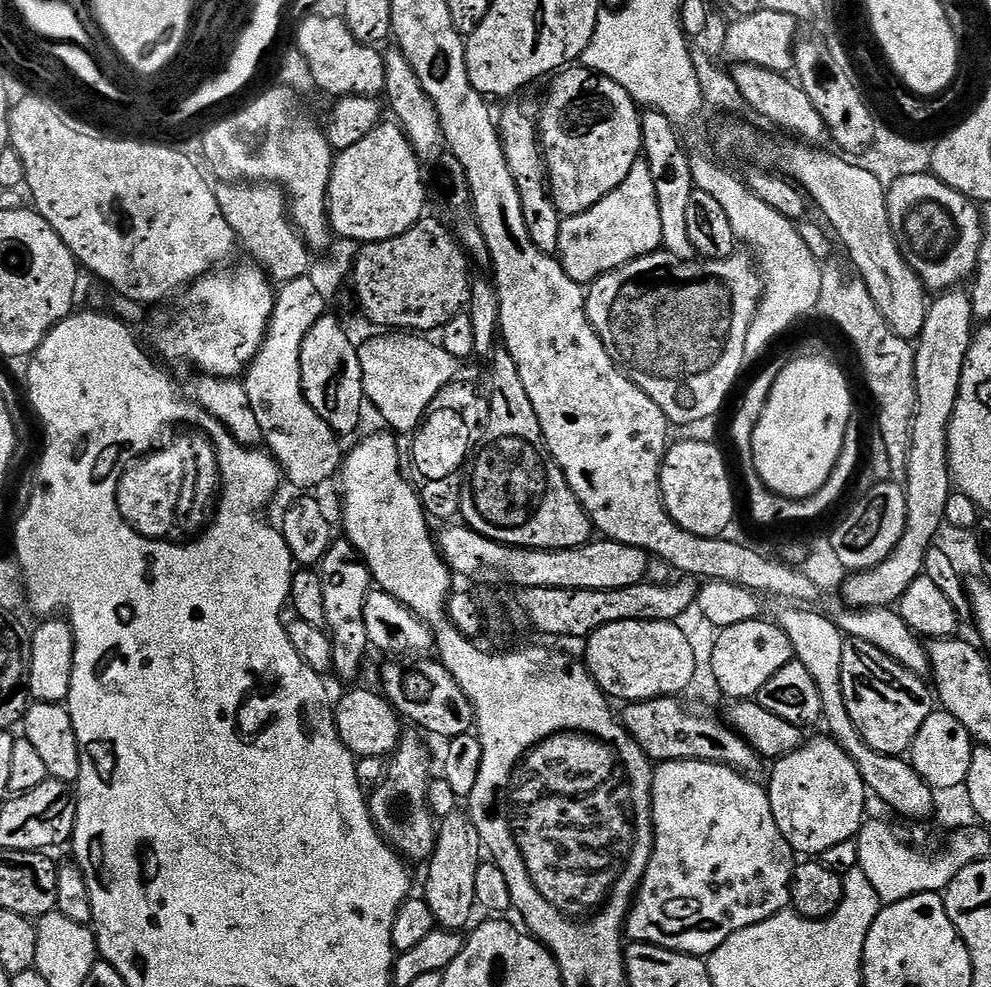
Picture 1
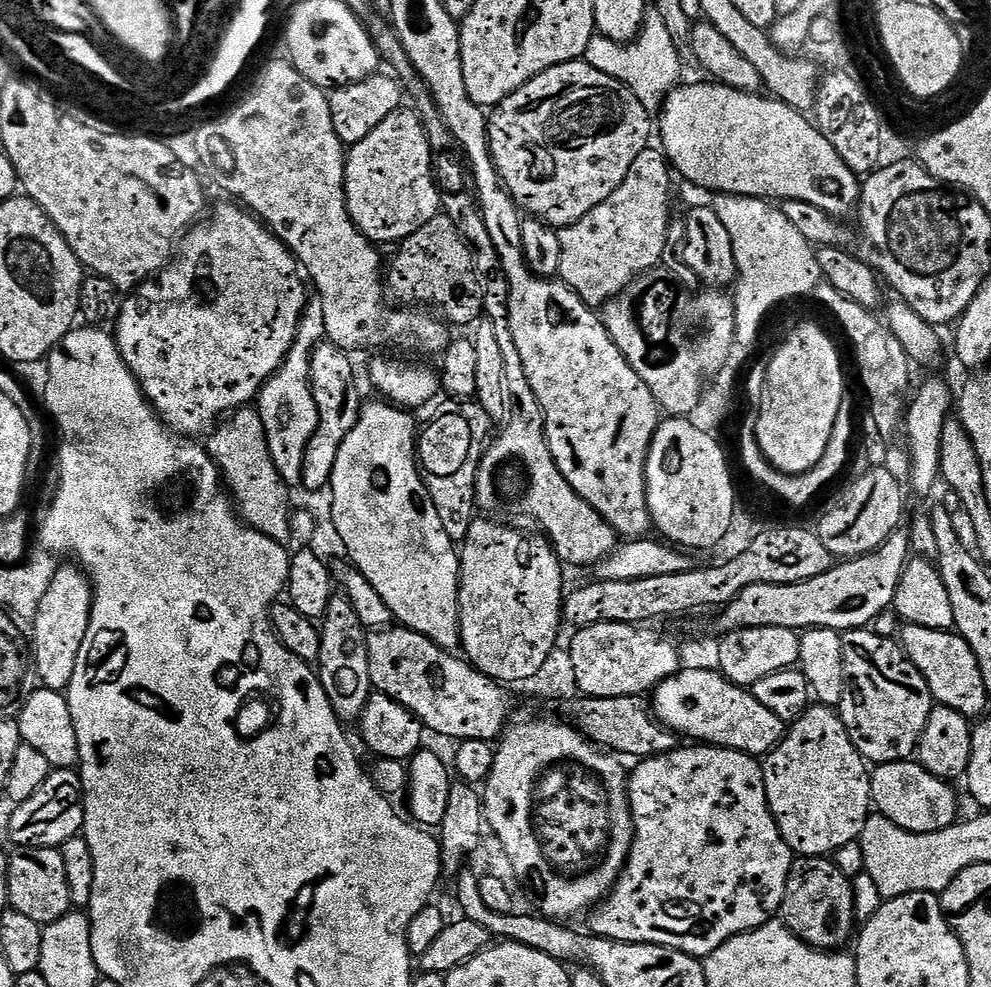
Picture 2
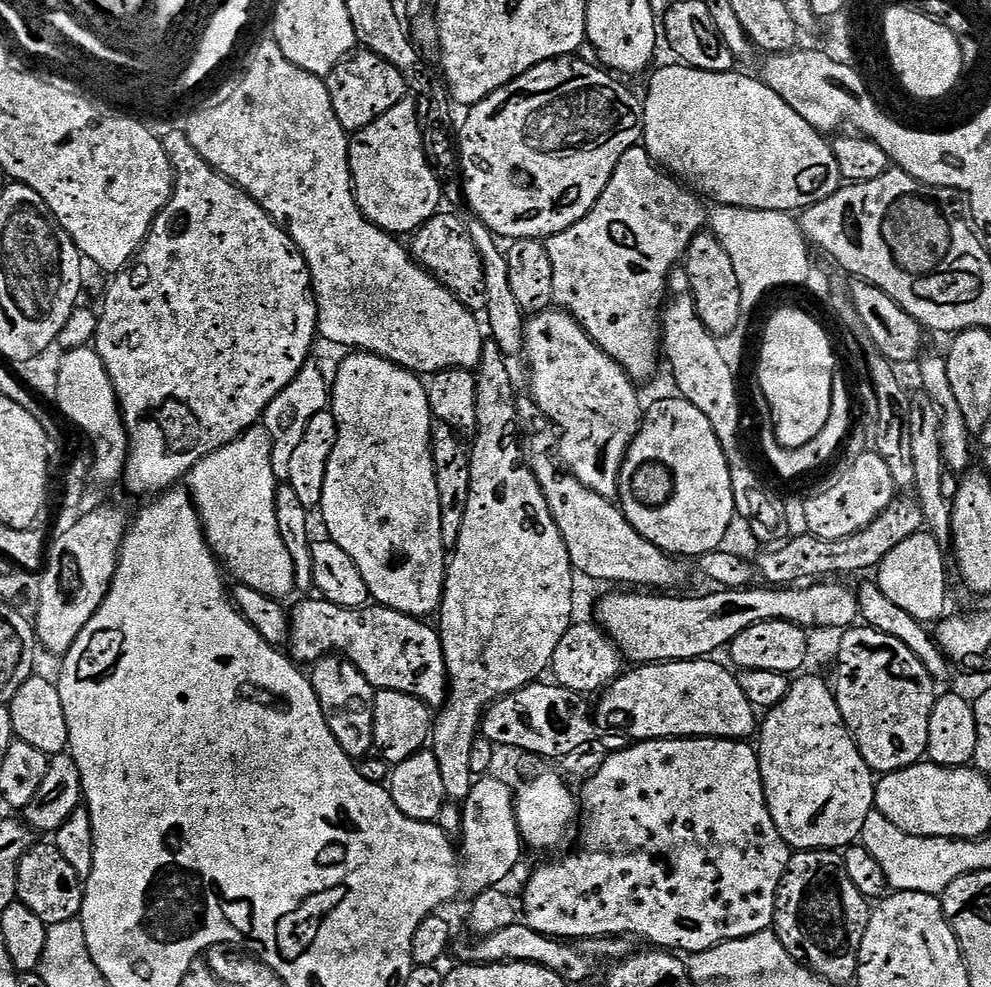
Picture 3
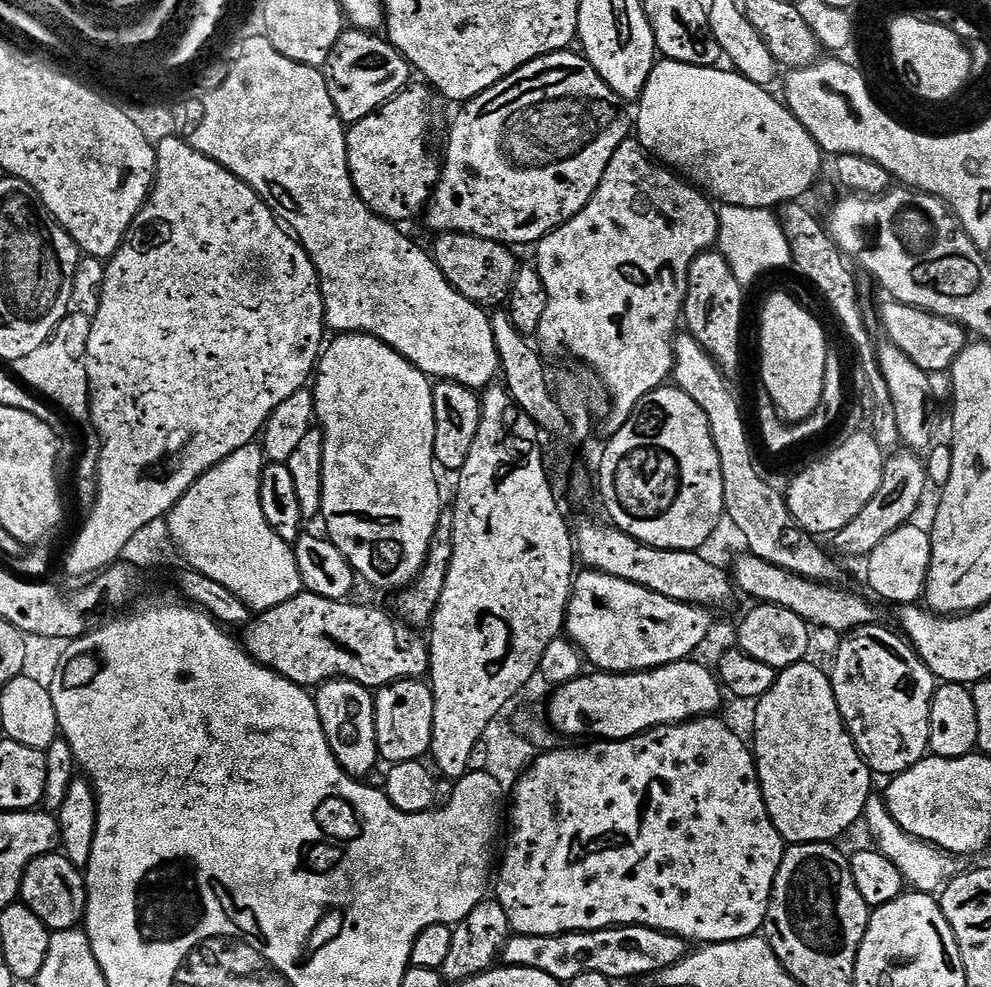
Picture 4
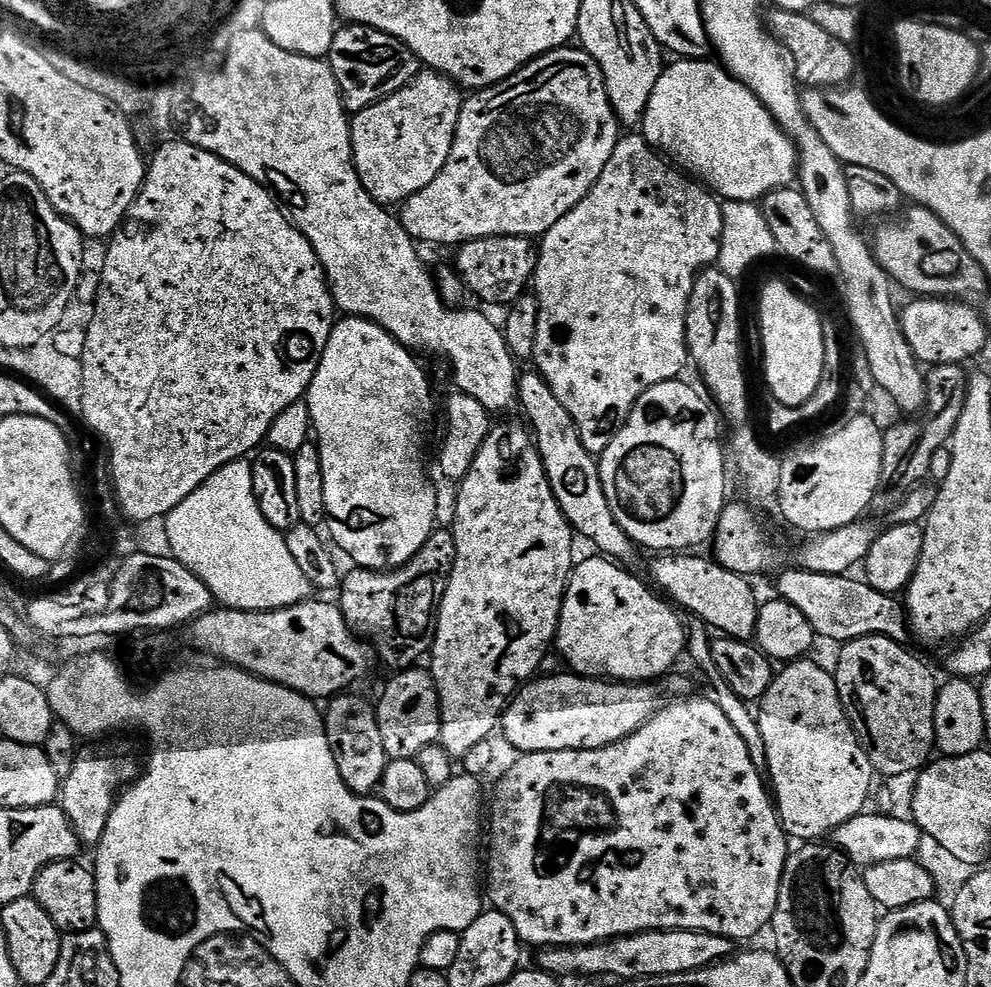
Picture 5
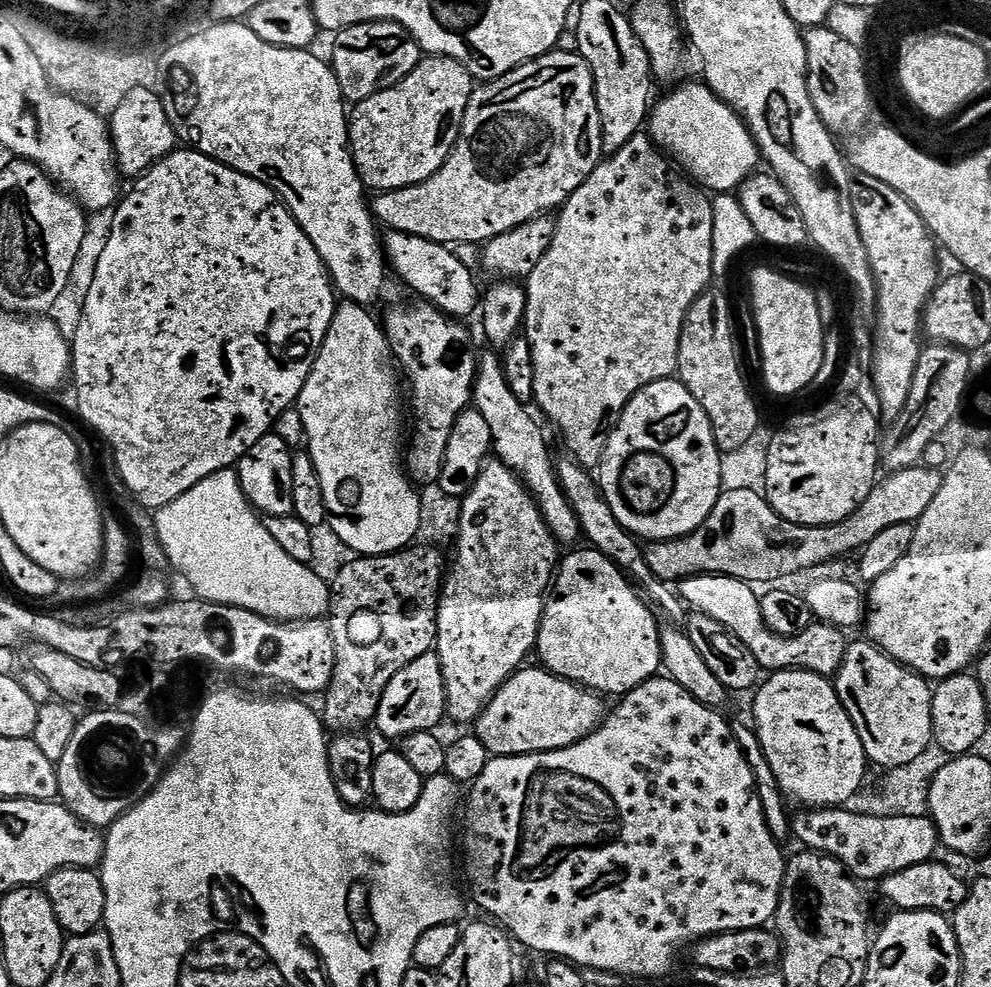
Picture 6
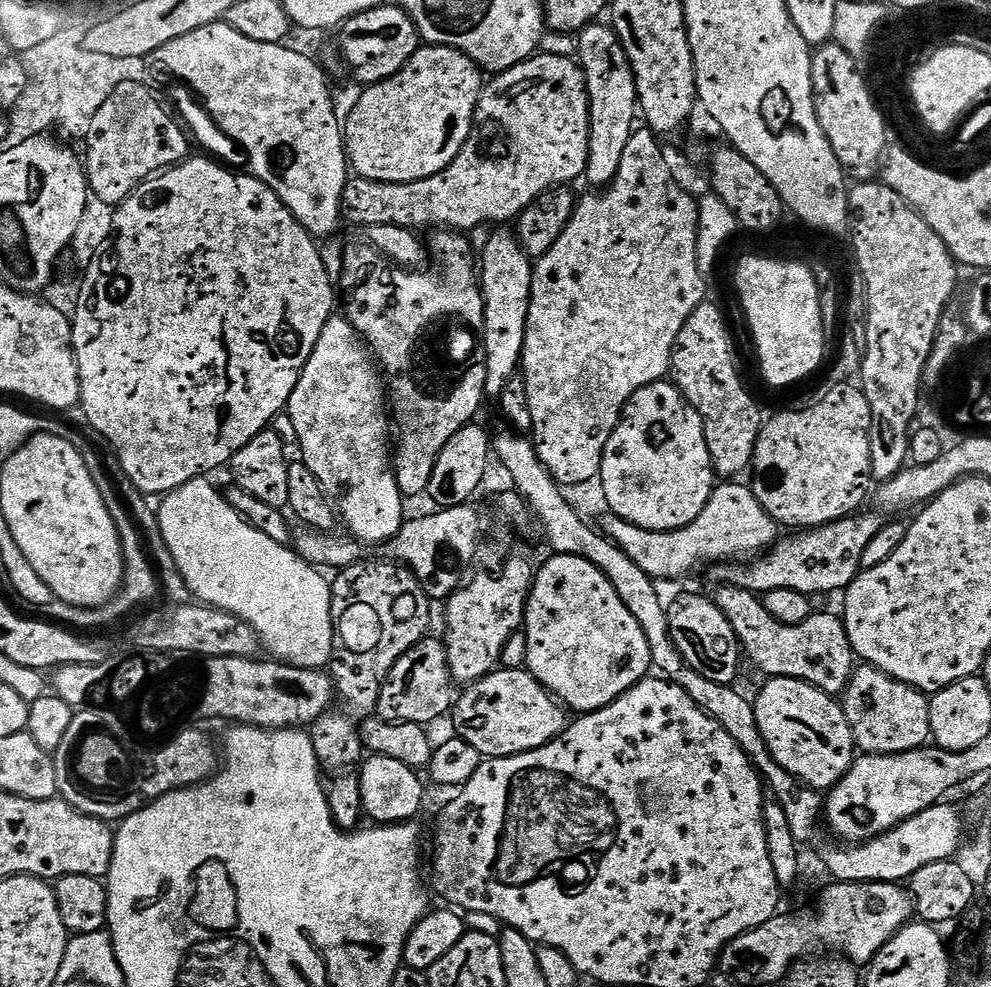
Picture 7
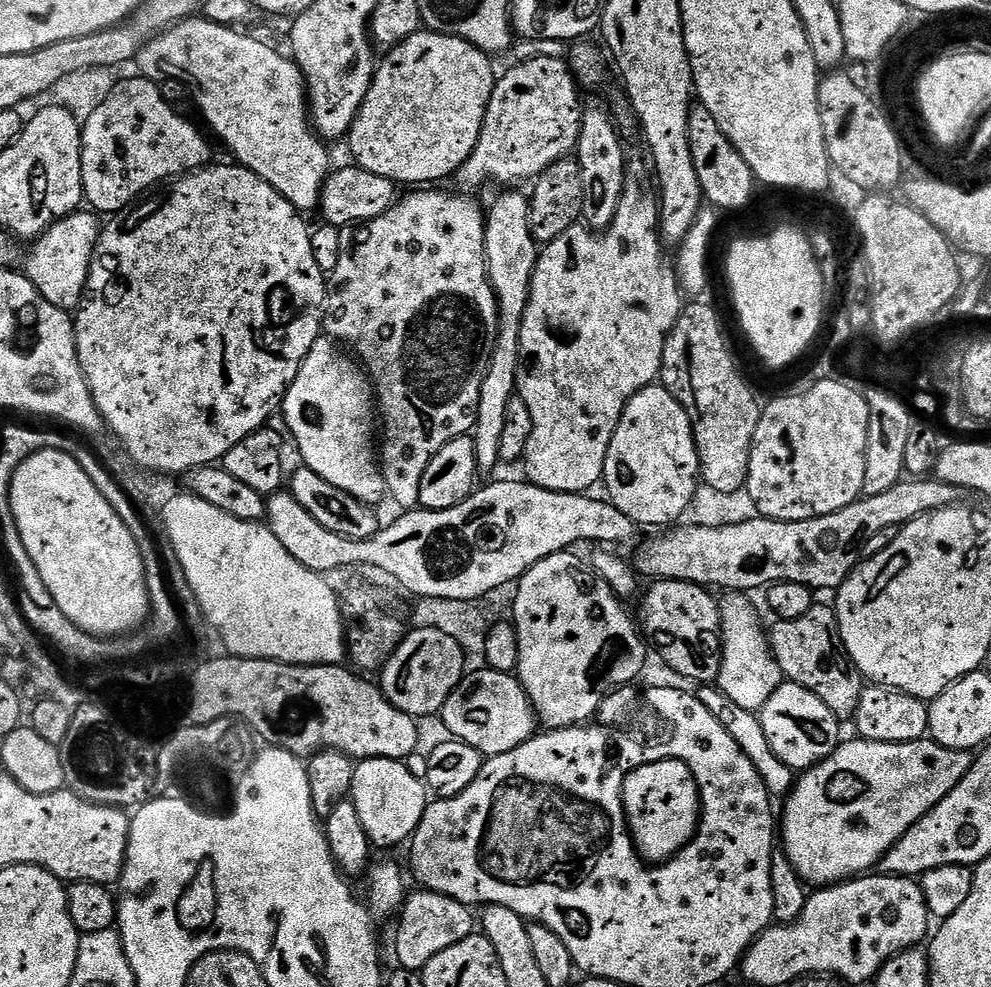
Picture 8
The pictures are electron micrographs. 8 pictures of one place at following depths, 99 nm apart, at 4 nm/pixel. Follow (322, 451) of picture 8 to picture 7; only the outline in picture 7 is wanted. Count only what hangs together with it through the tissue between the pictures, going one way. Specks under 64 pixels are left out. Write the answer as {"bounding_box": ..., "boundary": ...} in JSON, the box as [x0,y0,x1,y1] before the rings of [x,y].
{"bounding_box":[286,314,406,545],"boundary":[[[334,314],[326,322],[326,326],[322,326],[322,334],[318,338],[318,342],[314,346],[314,350],[310,354],[310,358],[306,362],[306,366],[302,370],[302,374],[298,378],[298,386],[294,386],[294,394],[290,394],[286,415],[290,418],[290,422],[294,422],[294,430],[298,434],[298,442],[300,443],[299,455],[302,457],[302,463],[305,464],[314,474],[314,478],[324,489],[325,493],[340,507],[340,516],[344,519],[344,524],[349,528],[347,531],[351,533],[355,539],[359,540],[361,545],[380,544],[387,545],[389,540],[398,534],[398,530],[406,523],[406,515],[404,516],[405,497],[401,496],[398,490],[398,482],[396,481],[396,470],[394,467],[394,452],[388,448],[388,424],[390,428],[390,404],[386,399],[386,384],[382,379],[381,369],[378,367],[377,361],[374,359],[373,353],[367,344],[364,343],[361,335],[357,332],[352,323],[348,321],[347,315]]]}

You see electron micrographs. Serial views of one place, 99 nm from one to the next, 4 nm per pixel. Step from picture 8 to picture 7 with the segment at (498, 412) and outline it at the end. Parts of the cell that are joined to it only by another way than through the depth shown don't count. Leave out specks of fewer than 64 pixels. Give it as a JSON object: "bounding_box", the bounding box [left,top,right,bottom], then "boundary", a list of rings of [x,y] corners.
{"bounding_box":[478,230,533,398],"boundary":[[[496,230],[484,244],[484,253],[478,256],[478,283],[484,293],[484,353],[486,354],[485,397],[498,398],[506,390],[506,382],[521,371],[526,342],[526,318],[530,314],[530,294],[532,293],[533,257],[524,253],[517,233]]]}

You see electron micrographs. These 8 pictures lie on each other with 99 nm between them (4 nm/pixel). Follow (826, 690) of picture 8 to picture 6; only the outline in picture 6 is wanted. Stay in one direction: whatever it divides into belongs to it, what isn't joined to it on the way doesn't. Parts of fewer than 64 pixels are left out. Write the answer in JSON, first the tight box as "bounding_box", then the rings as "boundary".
{"bounding_box":[678,576,850,677],"boundary":[[[688,576],[679,581],[678,595],[692,612],[701,612],[714,622],[718,622],[750,654],[754,654],[757,665],[761,669],[768,668],[769,673],[786,672],[813,672],[819,676],[835,677],[836,671],[842,666],[844,655],[850,643],[849,637],[833,624],[821,624],[814,622],[802,630],[802,634],[793,636],[779,636],[774,634],[766,626],[762,618],[762,606],[760,596],[753,585],[745,580],[730,578],[729,576]]]}

